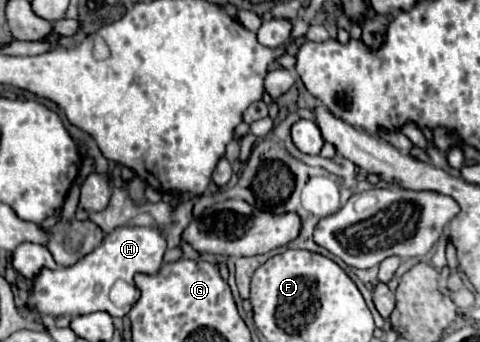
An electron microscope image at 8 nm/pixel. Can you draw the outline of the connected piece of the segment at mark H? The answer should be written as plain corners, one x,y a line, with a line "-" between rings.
116,227
108,233
100,247
96,247
90,255
80,259
72,267
60,267
56,271
42,269
34,279
34,287
30,295
36,299
38,309
48,315
84,315
94,311
106,311
112,317
124,317
130,307
118,307
110,301
108,293
118,279
132,283
134,273
150,273
156,275
162,267
162,259
166,253
166,239
158,227

